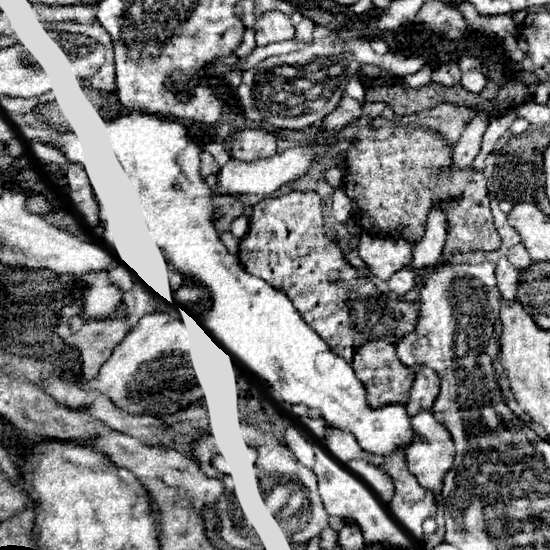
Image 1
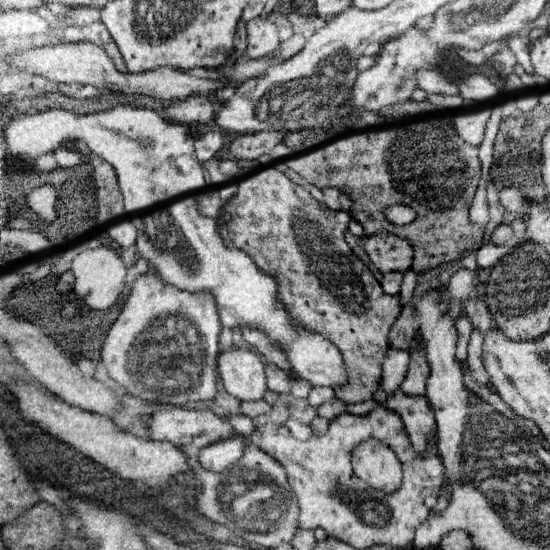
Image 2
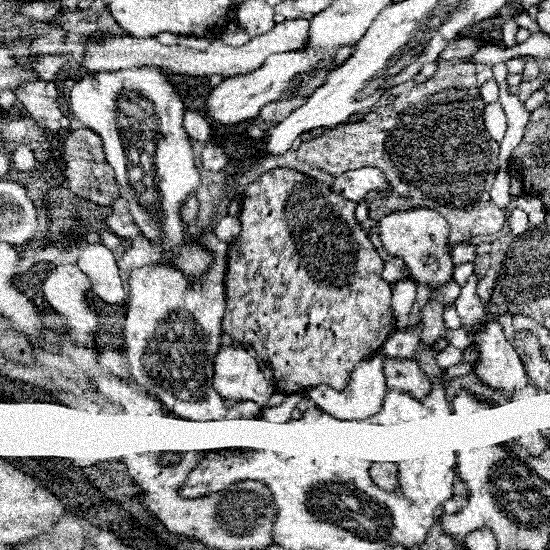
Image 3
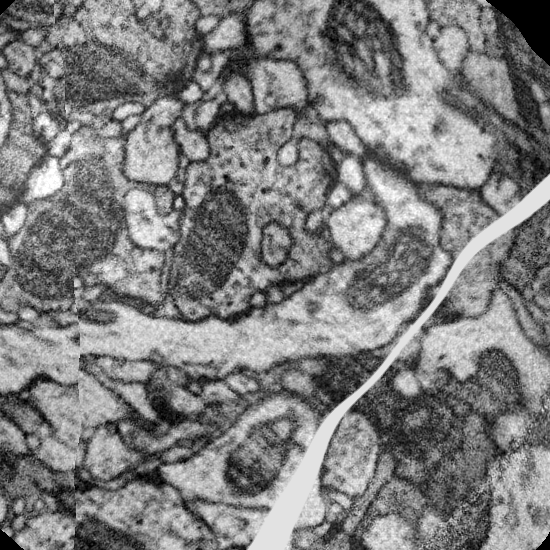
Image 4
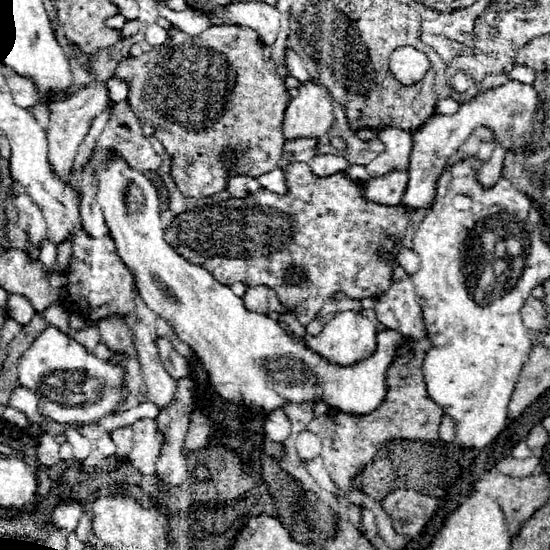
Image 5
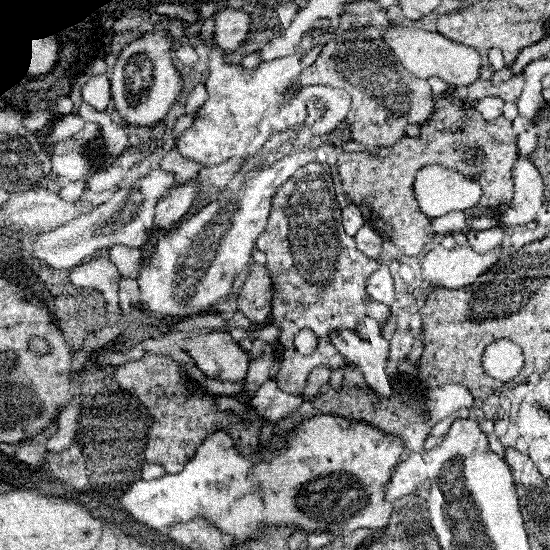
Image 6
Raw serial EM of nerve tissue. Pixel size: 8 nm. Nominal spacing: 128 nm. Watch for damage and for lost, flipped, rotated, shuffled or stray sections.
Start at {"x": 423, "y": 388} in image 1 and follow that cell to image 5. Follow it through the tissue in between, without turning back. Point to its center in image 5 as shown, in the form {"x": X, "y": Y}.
{"x": 312, "y": 113}

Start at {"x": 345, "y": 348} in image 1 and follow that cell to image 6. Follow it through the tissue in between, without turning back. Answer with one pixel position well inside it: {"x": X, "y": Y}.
{"x": 320, "y": 286}

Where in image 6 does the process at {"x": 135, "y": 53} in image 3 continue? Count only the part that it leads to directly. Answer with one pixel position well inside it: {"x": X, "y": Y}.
{"x": 428, "y": 55}

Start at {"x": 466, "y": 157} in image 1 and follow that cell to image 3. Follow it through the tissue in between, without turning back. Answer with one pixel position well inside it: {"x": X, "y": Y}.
{"x": 496, "y": 123}

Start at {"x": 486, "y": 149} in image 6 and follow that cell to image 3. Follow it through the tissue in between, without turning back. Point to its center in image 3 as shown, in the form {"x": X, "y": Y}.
{"x": 427, "y": 138}

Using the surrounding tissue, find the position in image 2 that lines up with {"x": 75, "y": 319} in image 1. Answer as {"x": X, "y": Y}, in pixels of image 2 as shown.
{"x": 71, "y": 304}

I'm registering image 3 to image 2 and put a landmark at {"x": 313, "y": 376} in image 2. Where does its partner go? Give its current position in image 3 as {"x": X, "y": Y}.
{"x": 307, "y": 375}

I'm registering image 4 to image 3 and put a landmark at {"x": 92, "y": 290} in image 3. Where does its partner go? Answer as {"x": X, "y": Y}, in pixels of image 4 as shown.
{"x": 441, "y": 353}

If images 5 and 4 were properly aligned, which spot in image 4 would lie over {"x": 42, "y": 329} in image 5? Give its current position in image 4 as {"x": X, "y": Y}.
{"x": 173, "y": 471}

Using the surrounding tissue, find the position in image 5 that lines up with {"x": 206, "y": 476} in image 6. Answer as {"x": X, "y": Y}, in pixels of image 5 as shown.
{"x": 450, "y": 378}

